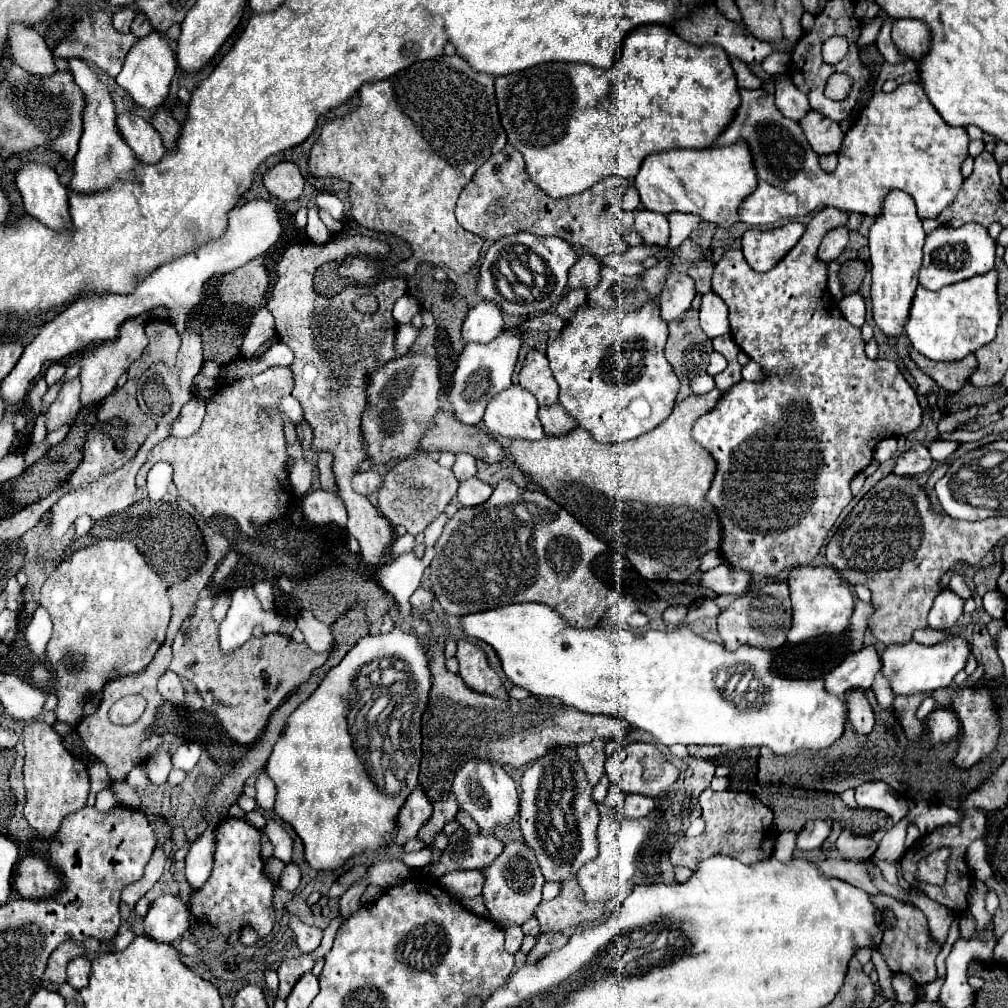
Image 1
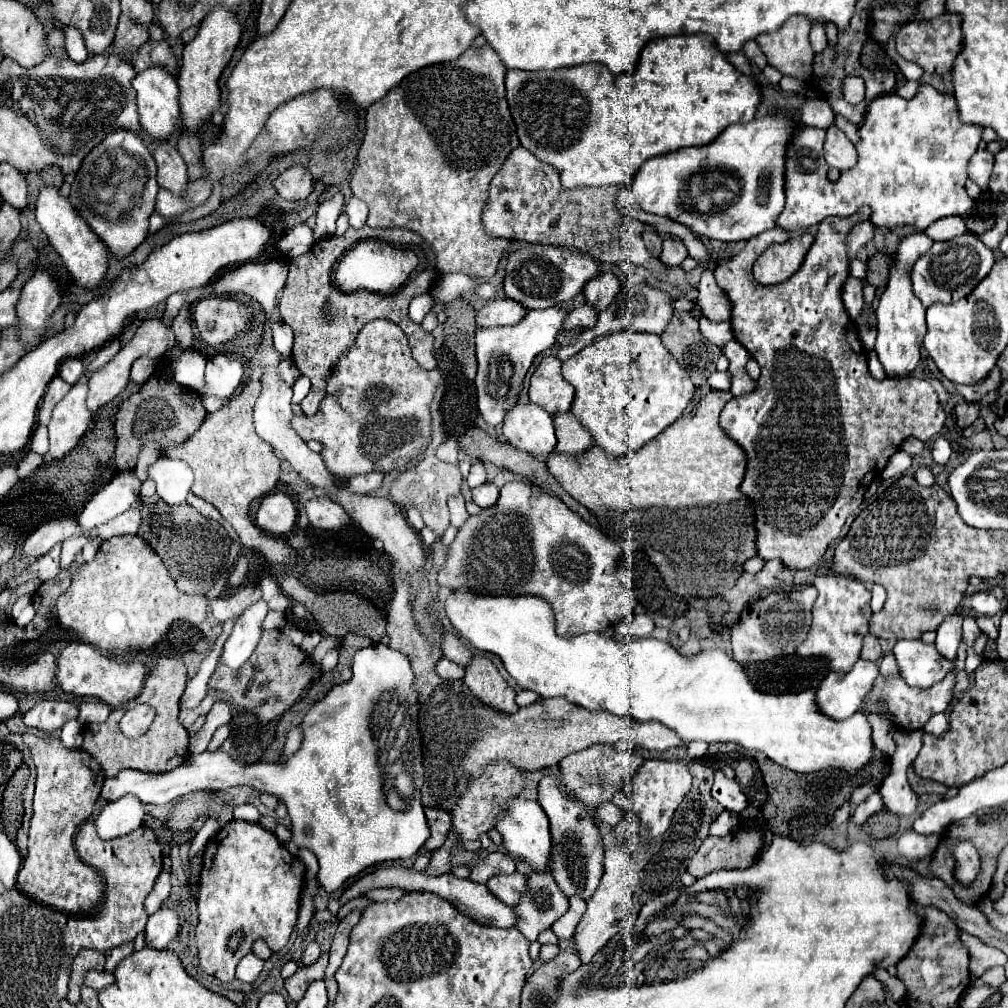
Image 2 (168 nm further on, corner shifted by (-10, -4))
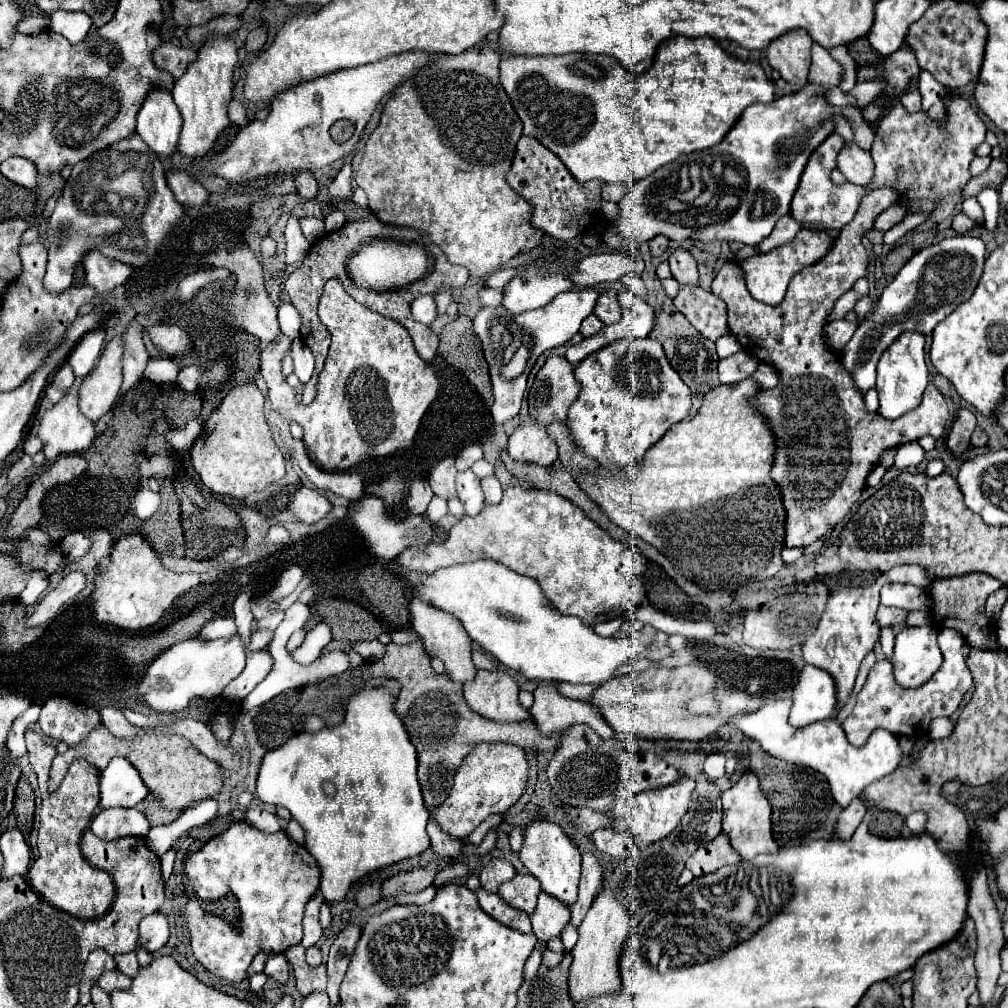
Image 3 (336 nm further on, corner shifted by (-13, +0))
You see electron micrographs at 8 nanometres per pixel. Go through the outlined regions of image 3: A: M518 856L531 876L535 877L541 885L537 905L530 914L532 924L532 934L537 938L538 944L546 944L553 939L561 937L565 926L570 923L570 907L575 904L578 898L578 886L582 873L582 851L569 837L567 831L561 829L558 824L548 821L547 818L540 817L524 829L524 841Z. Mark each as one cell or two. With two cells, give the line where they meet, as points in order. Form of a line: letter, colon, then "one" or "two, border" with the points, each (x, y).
A: two, border (541, 891), (555, 897), (569, 907)

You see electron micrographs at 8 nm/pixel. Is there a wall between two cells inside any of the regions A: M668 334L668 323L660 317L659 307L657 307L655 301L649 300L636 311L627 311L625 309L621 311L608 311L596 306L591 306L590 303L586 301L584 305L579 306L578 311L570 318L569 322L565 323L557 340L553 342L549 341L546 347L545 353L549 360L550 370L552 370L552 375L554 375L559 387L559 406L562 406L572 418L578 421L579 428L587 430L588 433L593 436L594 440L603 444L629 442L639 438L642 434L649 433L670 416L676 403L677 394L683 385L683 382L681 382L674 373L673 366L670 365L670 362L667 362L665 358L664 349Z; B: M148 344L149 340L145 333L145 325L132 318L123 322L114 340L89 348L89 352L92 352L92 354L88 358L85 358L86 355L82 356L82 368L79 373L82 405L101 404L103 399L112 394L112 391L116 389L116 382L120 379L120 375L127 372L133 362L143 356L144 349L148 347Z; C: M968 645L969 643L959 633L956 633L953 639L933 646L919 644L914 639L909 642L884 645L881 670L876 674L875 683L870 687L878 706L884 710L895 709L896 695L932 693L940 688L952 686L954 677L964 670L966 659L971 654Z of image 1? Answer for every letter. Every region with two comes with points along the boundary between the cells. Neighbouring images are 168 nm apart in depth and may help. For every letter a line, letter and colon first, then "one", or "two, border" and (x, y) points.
A: one
B: one
C: two, border (881, 669), (890, 687), (897, 694)

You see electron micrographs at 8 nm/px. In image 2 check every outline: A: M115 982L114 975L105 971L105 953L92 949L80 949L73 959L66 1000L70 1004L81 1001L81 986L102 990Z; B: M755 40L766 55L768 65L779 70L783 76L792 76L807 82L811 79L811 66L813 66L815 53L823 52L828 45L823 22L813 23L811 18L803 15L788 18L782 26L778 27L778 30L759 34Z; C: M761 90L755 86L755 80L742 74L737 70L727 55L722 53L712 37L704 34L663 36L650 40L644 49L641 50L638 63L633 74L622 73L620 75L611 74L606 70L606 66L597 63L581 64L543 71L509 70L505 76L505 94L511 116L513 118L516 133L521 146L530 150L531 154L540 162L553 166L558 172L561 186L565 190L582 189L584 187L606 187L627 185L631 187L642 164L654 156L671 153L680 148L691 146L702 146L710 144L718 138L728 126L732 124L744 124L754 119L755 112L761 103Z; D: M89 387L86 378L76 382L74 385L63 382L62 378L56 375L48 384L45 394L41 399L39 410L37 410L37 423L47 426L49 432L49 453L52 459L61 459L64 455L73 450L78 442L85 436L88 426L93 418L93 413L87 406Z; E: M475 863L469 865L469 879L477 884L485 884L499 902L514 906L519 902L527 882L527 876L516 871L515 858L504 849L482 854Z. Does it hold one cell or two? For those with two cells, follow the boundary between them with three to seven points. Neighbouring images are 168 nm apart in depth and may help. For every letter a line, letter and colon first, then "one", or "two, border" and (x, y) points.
A: two, border (104, 971), (92, 968), (84, 976), (84, 984)
B: two, border (813, 23), (808, 40), (810, 47), (815, 52)
C: one
D: two, border (71, 385), (65, 395), (54, 406), (47, 425)
E: two, border (516, 872), (497, 873), (492, 875), (485, 883)

